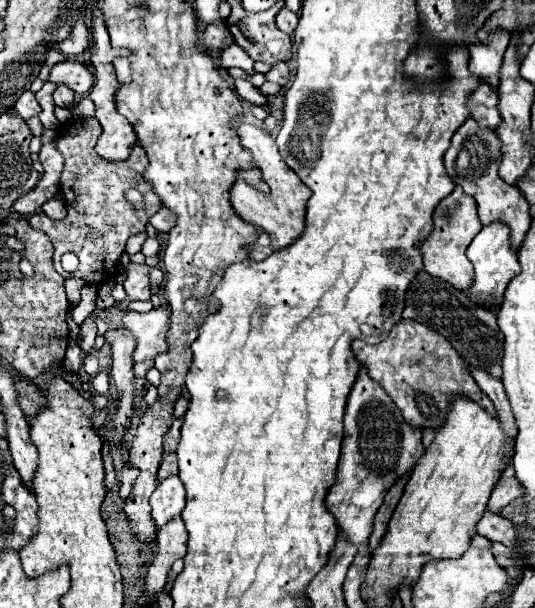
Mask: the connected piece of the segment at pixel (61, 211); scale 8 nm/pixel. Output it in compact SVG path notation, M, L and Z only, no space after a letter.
M54 196L52 200L48 200L42 208L40 208L46 216L50 216L52 220L62 220L66 216L66 206Z

